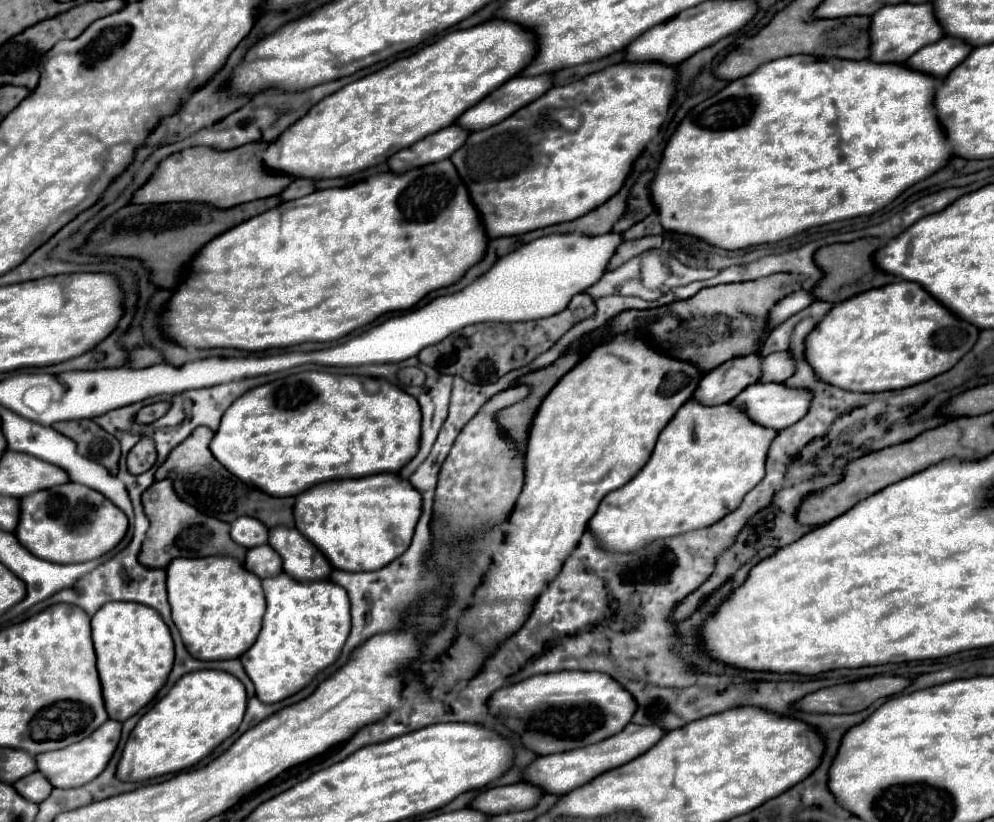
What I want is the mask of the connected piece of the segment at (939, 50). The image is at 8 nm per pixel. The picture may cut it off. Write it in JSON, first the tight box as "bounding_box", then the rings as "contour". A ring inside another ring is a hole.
{"bounding_box":[906,37,974,77],"contour":[[[942,37],[938,43],[922,47],[918,53],[914,53],[906,65],[916,71],[946,77],[954,67],[958,67],[958,63],[962,63],[962,59],[966,59],[966,55],[970,55],[972,49],[974,47],[962,43],[962,39]]]}

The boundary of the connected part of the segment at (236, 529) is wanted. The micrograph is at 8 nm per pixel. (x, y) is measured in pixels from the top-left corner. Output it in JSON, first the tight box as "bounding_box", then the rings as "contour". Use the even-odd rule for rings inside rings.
{"bounding_box":[230,517,268,547],"contour":[[[238,517],[230,523],[232,539],[242,547],[258,547],[268,541],[268,527],[254,517]]]}

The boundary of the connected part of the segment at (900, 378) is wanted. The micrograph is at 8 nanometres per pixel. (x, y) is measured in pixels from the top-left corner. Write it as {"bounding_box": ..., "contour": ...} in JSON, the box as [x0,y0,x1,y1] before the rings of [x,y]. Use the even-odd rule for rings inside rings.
{"bounding_box":[804,281,978,393],"contour":[[[894,281],[878,289],[864,291],[854,299],[834,305],[826,317],[814,327],[804,341],[806,361],[824,383],[836,385],[854,393],[880,393],[888,389],[904,389],[928,381],[962,359],[978,339],[978,329],[954,317],[934,297],[930,297],[918,283]]]}

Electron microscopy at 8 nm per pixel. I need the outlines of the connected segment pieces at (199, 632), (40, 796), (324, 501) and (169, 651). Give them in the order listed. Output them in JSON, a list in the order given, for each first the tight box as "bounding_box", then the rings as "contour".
[{"bounding_box":[166,557,266,661],"contour":[[[232,557],[174,559],[166,567],[172,621],[192,657],[200,661],[238,659],[260,633],[266,611],[262,581]]]},{"bounding_box":[14,771,52,803],"contour":[[[36,771],[36,773],[26,775],[26,779],[18,779],[18,783],[14,783],[14,789],[24,799],[30,799],[32,803],[40,803],[40,801],[44,801],[50,795],[52,785],[48,783],[48,779],[42,773]]]},{"bounding_box":[296,473,422,571],"contour":[[[396,473],[330,481],[296,497],[296,529],[342,571],[376,571],[400,557],[412,541],[422,511],[420,493]]]},{"bounding_box":[92,603,174,723],"contour":[[[106,603],[92,617],[92,639],[108,717],[122,723],[148,705],[166,683],[174,663],[172,635],[152,607],[140,603]]]}]

